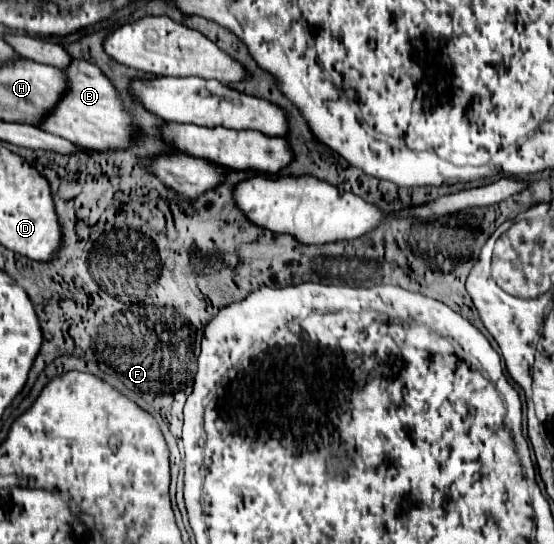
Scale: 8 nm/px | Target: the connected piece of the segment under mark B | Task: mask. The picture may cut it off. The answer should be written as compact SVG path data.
M72 59L70 65L62 69L62 73L66 79L66 91L60 95L58 105L36 127L86 149L130 145L134 133L132 119L124 113L118 93L114 91L112 83L102 75L102 71L84 59Z

